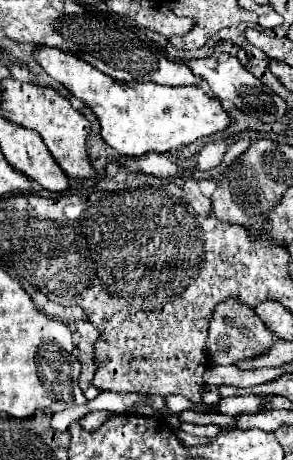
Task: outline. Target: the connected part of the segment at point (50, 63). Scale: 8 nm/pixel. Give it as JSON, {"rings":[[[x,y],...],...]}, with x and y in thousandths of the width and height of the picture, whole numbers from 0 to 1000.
{"rings":[[[126,102],[126,120],[119,133],[147,146],[147,154],[160,163],[174,163],[195,180],[208,180],[256,215],[283,220],[338,259],[345,272],[345,302],[352,311],[365,311],[372,320],[386,320],[399,333],[433,337],[433,341],[481,341],[495,333],[536,328],[584,328],[584,324],[611,324],[618,315],[645,315],[659,307],[686,298],[706,298],[720,289],[741,289],[754,280],[768,280],[788,267],[788,254],[761,241],[754,224],[741,215],[720,215],[700,198],[672,193],[666,185],[652,189],[570,189],[570,185],[543,185],[543,180],[420,180],[420,176],[392,176],[372,163],[331,154],[324,146],[304,146],[304,137],[290,137],[283,128],[242,120],[242,115],[215,115],[201,107],[174,107],[174,102]]]}

